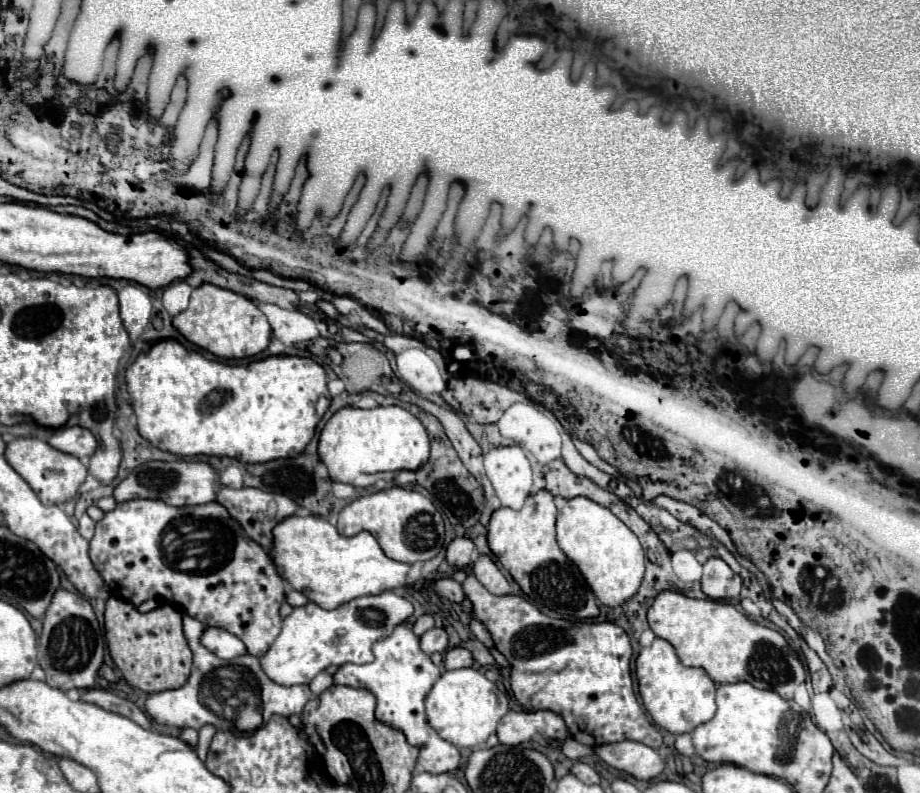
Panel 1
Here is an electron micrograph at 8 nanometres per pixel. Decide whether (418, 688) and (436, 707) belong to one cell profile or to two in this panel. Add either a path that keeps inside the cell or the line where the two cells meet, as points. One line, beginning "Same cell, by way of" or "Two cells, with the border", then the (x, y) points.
Two cells, with the border (443, 669), (441, 677), (433, 685), (425, 699), (426, 714), (431, 727), (443, 739), (450, 741), (462, 750)

